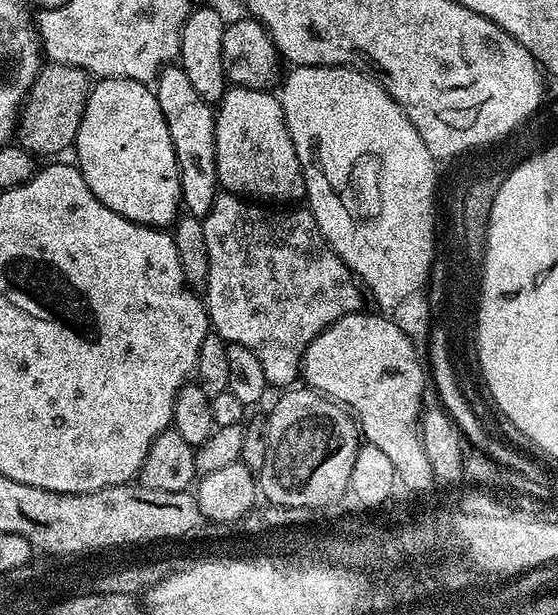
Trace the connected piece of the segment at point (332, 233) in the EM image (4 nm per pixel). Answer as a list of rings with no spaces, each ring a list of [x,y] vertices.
[[[300,65],[289,70],[291,73],[287,75],[286,82],[285,77],[281,82],[283,93],[280,93],[281,100],[284,102],[284,119],[287,123],[288,133],[291,136],[292,143],[296,144],[298,141],[302,141],[302,153],[299,156],[300,167],[304,168],[306,165],[310,165],[310,177],[306,180],[306,194],[305,204],[312,210],[314,218],[316,219],[316,227],[320,227],[320,231],[324,235],[324,239],[330,245],[331,251],[339,257],[342,262],[349,267],[351,273],[354,274],[358,269],[431,269],[436,262],[436,256],[434,256],[434,243],[436,243],[436,233],[428,233],[428,231],[422,231],[422,229],[436,229],[436,211],[435,211],[435,196],[430,190],[431,171],[429,170],[430,165],[424,159],[422,154],[421,144],[418,141],[418,137],[414,136],[414,130],[411,129],[408,122],[408,115],[404,115],[404,111],[394,100],[388,95],[388,91],[379,82],[372,79],[371,74],[363,72],[360,69],[353,69],[348,71],[347,66],[344,65]]]

